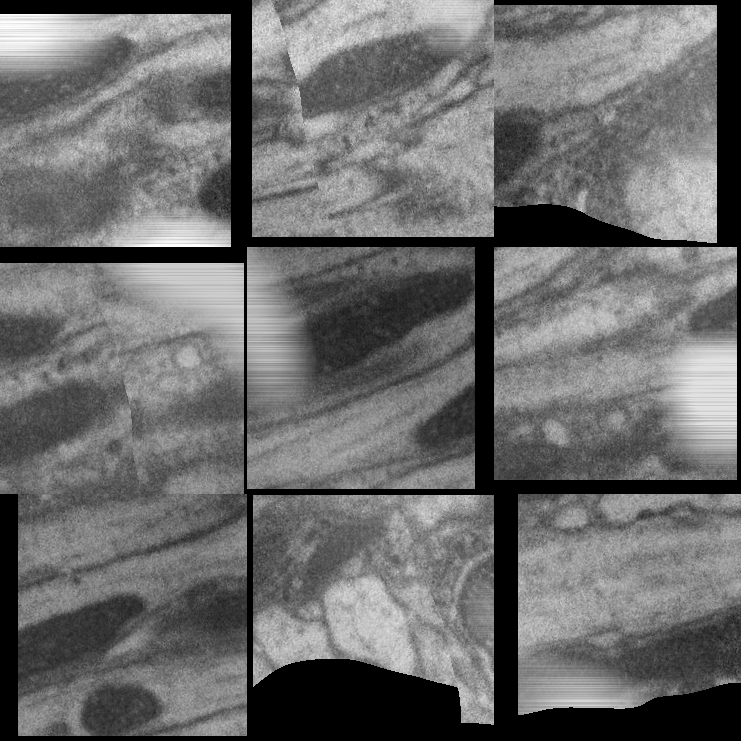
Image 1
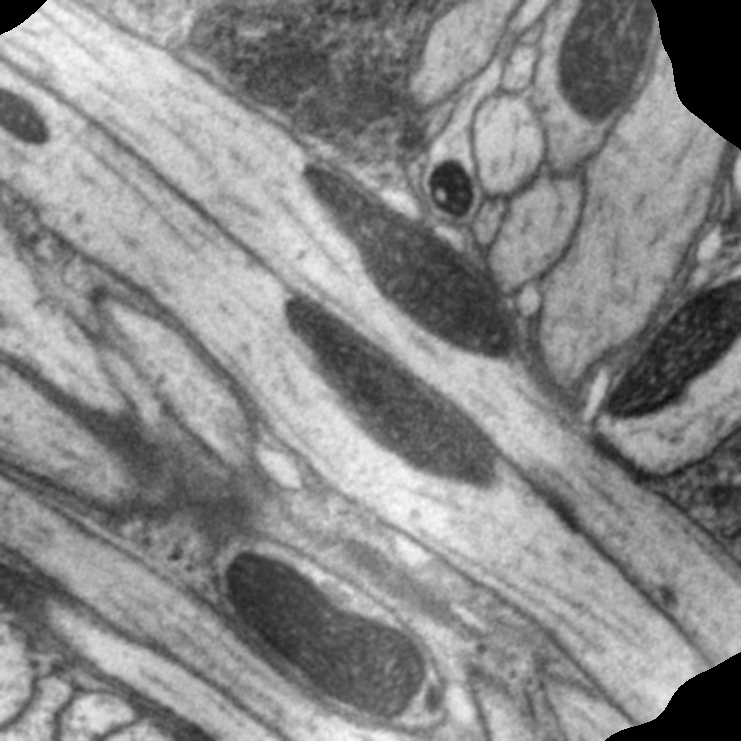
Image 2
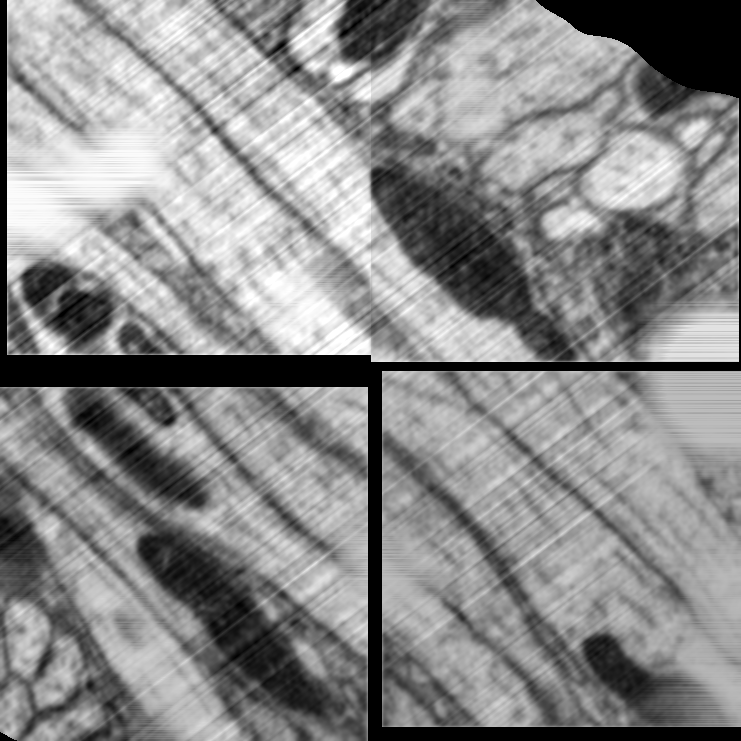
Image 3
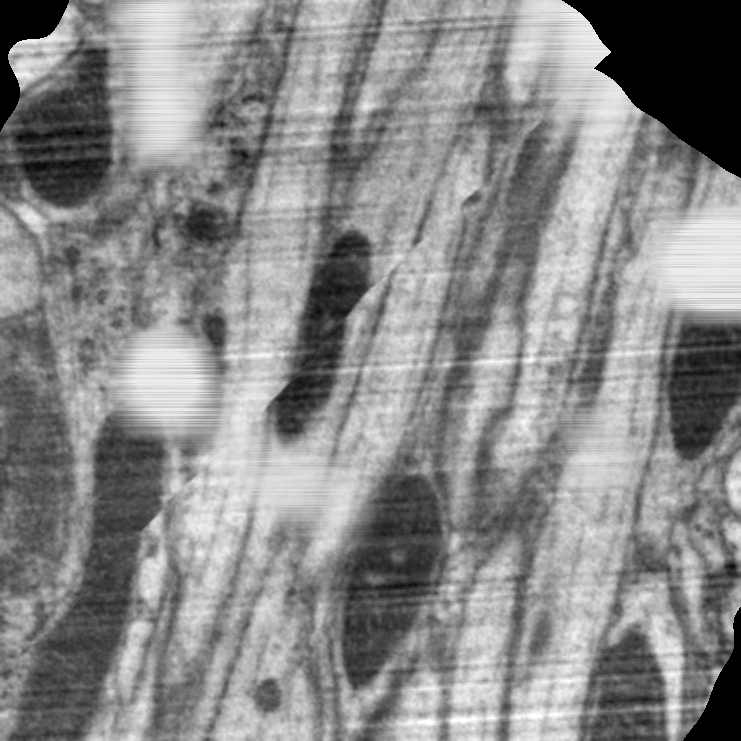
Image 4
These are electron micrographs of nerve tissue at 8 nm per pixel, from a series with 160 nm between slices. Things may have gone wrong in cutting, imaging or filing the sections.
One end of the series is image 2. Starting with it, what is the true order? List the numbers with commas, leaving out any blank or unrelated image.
2, 3, 4, 1

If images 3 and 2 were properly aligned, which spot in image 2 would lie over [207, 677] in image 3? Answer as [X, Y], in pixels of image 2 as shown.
[59, 565]

